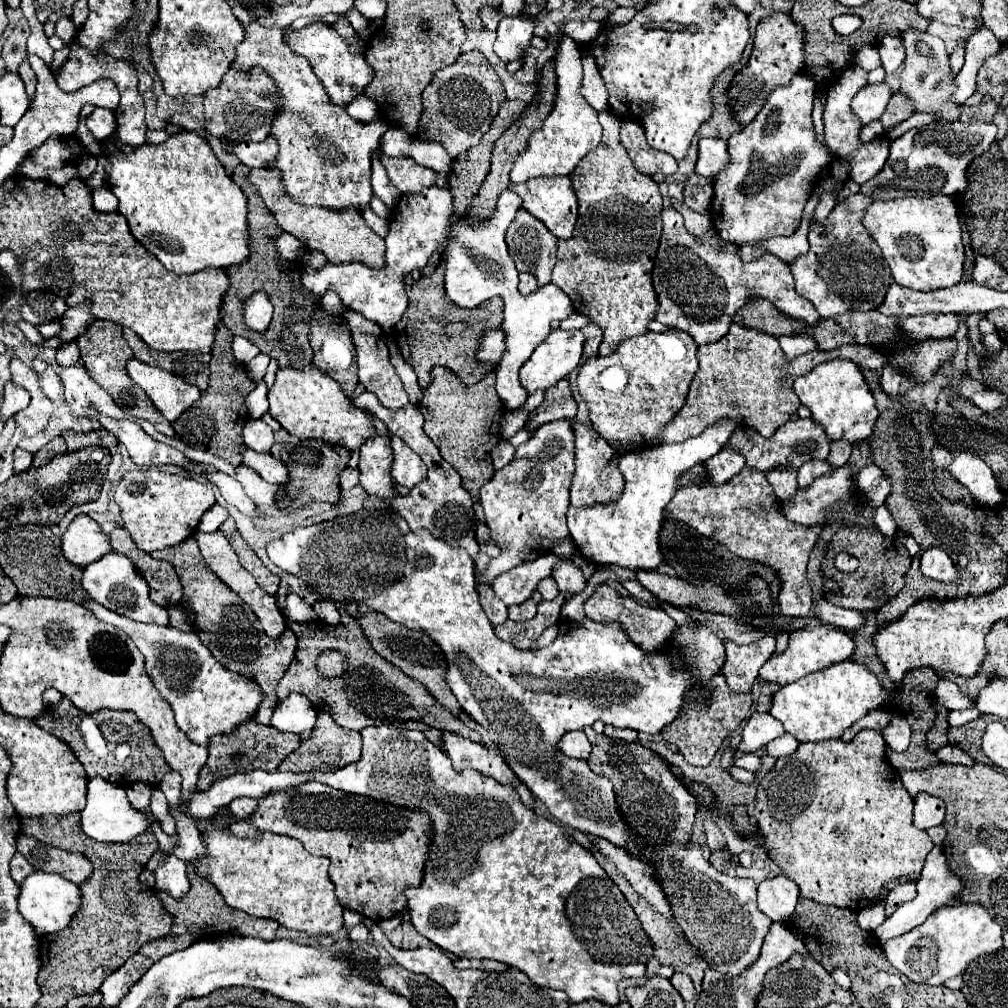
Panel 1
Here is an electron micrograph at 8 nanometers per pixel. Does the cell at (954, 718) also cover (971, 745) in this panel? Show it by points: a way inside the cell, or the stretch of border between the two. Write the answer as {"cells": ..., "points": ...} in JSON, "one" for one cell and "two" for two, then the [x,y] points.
{"cells":"two","points":[[951,726],[959,727],[962,725],[967,725],[968,723],[971,723],[972,721],[979,719],[982,715]]}

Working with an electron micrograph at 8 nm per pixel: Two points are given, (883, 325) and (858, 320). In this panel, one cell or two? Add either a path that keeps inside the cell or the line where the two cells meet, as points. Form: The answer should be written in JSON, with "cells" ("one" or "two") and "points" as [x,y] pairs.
{"cells":"one","points":[[873,315]]}

